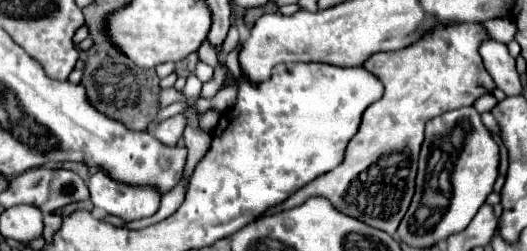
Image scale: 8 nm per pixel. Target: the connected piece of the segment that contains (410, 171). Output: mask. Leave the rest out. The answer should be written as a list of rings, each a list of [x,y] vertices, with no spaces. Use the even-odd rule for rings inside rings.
[[[449,22],[437,24],[425,32],[421,40],[403,50],[373,54],[365,62],[365,68],[385,82],[385,94],[365,110],[357,134],[345,148],[343,162],[305,184],[285,202],[265,210],[263,216],[291,210],[313,196],[323,196],[345,216],[387,234],[395,234],[415,194],[425,122],[449,110],[471,106],[475,98],[495,88],[477,50],[483,38],[487,38],[487,32],[475,22]]]

